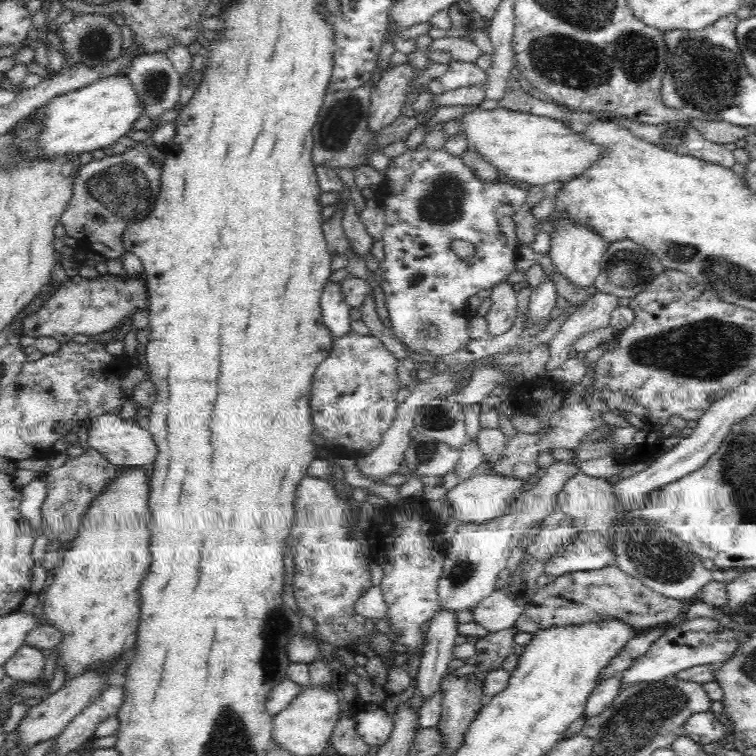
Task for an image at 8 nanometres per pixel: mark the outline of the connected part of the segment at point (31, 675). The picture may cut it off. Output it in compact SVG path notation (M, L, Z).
M24 645L16 651L4 664L5 674L14 680L34 680L41 676L44 668L44 654L38 648Z

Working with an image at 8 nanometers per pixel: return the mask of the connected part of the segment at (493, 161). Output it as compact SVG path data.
M478 107L478 110L462 116L462 130L468 137L468 148L479 152L485 162L490 163L500 173L506 174L510 179L525 187L544 186L553 181L567 183L591 167L596 160L600 160L600 156L603 156L603 148L590 143L586 137L578 135L578 132L566 122L516 110L484 112Z

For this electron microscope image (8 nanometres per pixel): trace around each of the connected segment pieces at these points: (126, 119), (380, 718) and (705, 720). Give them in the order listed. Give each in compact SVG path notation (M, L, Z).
M127 74L102 78L84 88L52 97L42 110L46 112L38 136L38 154L42 158L92 153L114 145L129 133L143 112L139 94Z
M368 703L368 708L354 716L356 721L356 735L366 744L382 746L390 736L392 730L392 717L385 709L376 704Z
M710 710L693 714L685 722L685 736L711 750L724 740L728 732L727 727Z

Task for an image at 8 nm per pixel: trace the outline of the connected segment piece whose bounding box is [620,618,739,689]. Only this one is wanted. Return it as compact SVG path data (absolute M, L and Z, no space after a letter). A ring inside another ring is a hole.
M698 618L680 624L678 628L670 630L668 634L655 640L644 656L637 658L629 669L621 671L621 686L626 687L638 682L656 682L666 676L702 665L714 665L725 662L733 656L739 641L734 633L726 628L722 629L718 622L708 618Z

